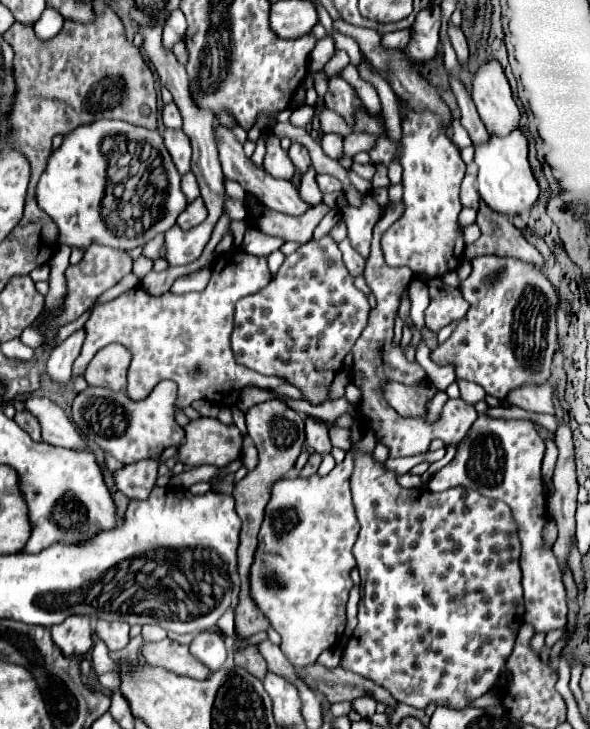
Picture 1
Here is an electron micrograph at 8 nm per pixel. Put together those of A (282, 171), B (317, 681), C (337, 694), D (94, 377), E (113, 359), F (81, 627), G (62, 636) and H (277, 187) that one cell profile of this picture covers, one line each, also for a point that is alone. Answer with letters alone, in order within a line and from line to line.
A
B C
D E
F G
H

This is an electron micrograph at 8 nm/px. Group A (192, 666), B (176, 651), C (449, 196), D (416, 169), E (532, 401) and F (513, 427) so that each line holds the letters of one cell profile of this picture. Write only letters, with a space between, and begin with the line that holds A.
A B
C D
E
F

